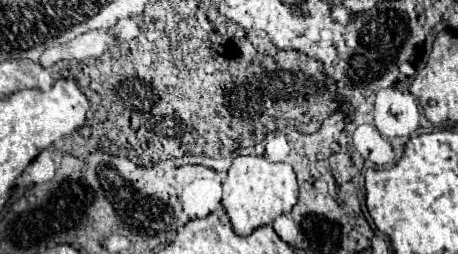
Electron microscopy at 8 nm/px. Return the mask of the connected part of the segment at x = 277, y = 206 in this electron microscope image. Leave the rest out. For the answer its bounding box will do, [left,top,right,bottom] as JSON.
[222,157,298,235]

